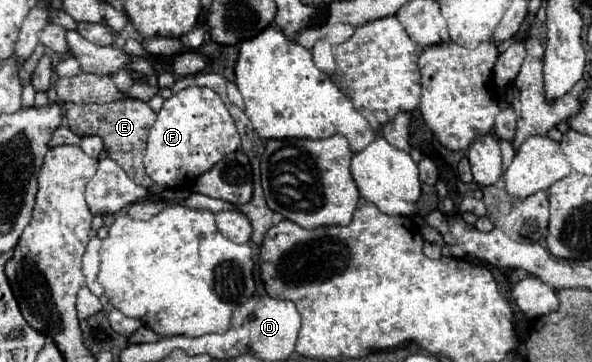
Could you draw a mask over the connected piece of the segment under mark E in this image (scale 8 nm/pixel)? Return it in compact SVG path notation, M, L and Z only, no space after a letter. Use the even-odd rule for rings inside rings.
M118 100L110 104L72 104L66 110L68 126L78 132L80 136L102 136L104 138L104 148L108 150L110 158L116 160L126 174L134 182L142 182L142 186L150 188L154 182L144 174L142 158L146 152L146 138L148 130L156 120L156 112L142 100Z

